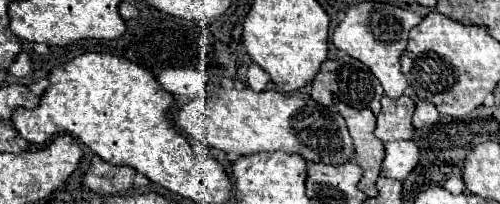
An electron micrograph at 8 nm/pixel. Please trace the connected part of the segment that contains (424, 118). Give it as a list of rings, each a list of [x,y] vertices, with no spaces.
[[[420,100],[416,104],[416,112],[414,112],[414,126],[416,128],[432,126],[432,124],[438,122],[438,118],[440,118],[440,114],[438,114],[438,110],[436,110],[436,106],[432,102]]]

